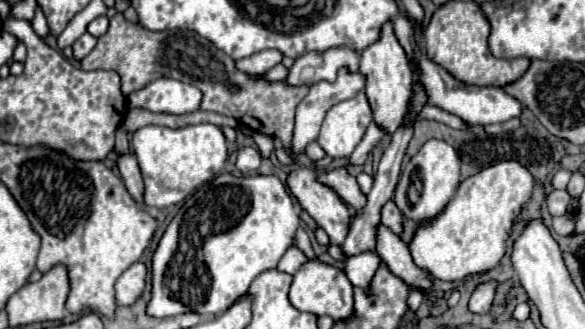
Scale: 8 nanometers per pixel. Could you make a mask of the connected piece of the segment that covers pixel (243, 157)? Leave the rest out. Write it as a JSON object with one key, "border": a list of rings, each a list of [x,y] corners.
{"border":[[[242,148],[238,150],[238,158],[236,158],[236,168],[242,172],[242,174],[250,174],[250,172],[256,172],[258,166],[260,166],[260,152],[256,148]]]}

